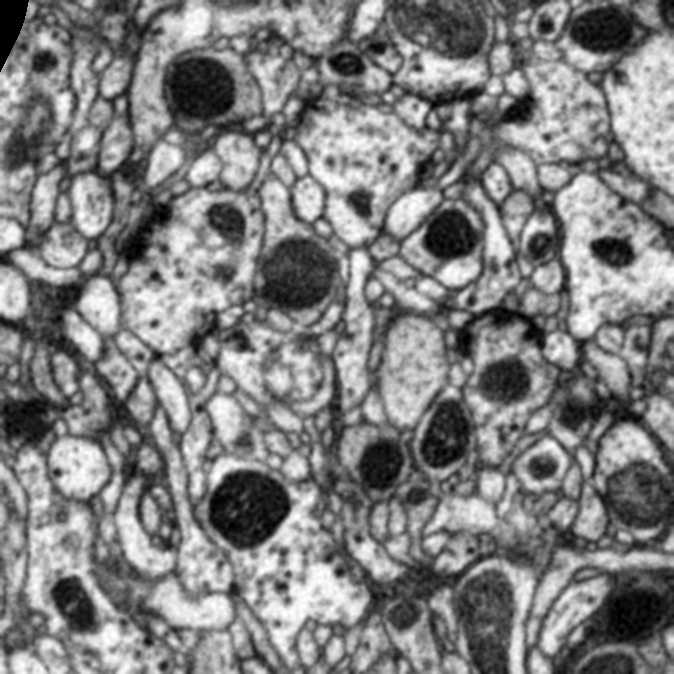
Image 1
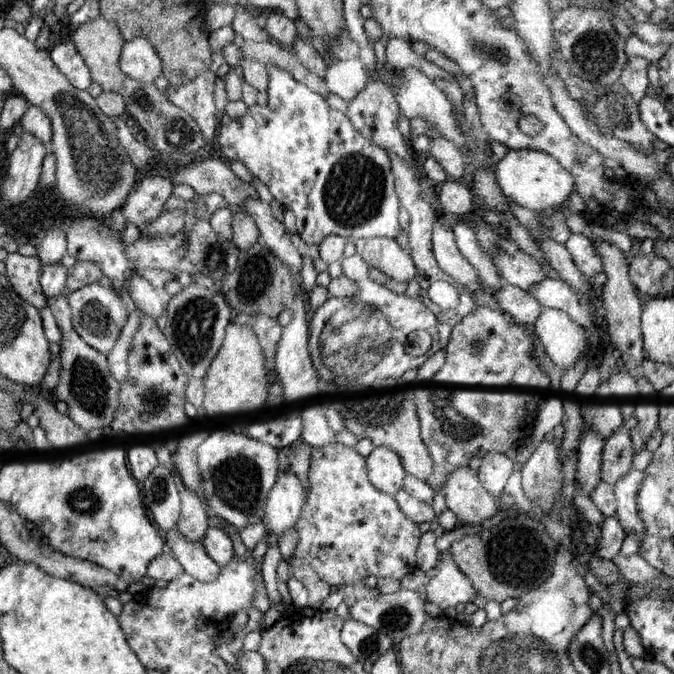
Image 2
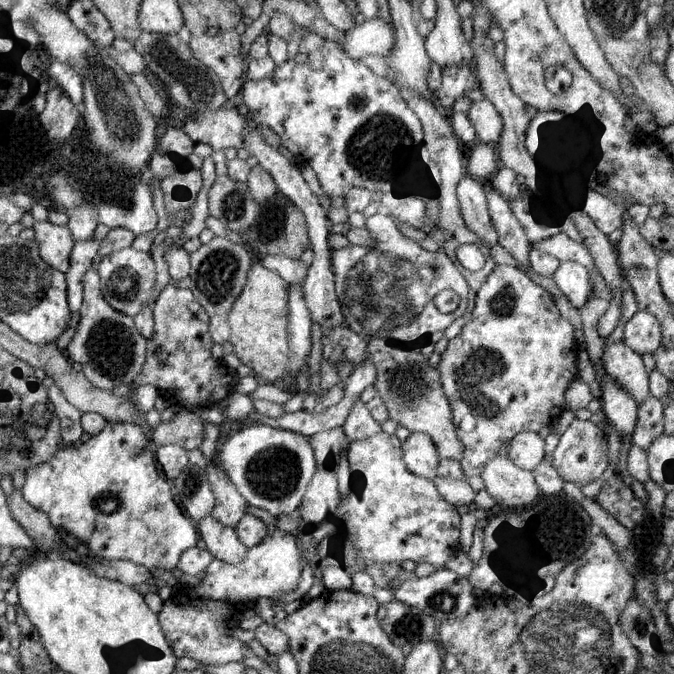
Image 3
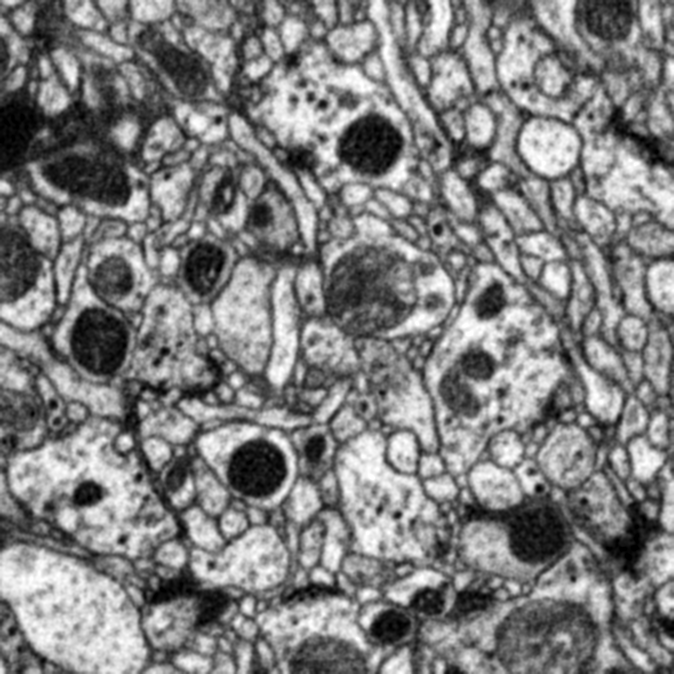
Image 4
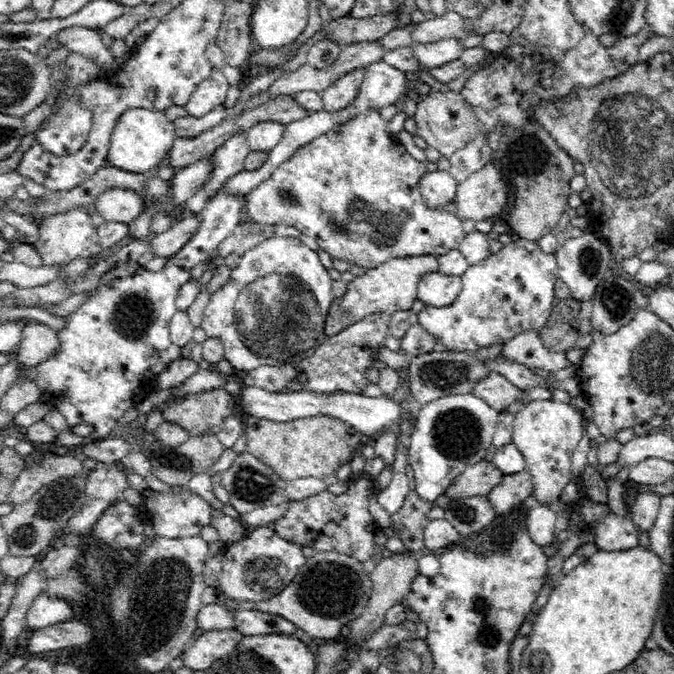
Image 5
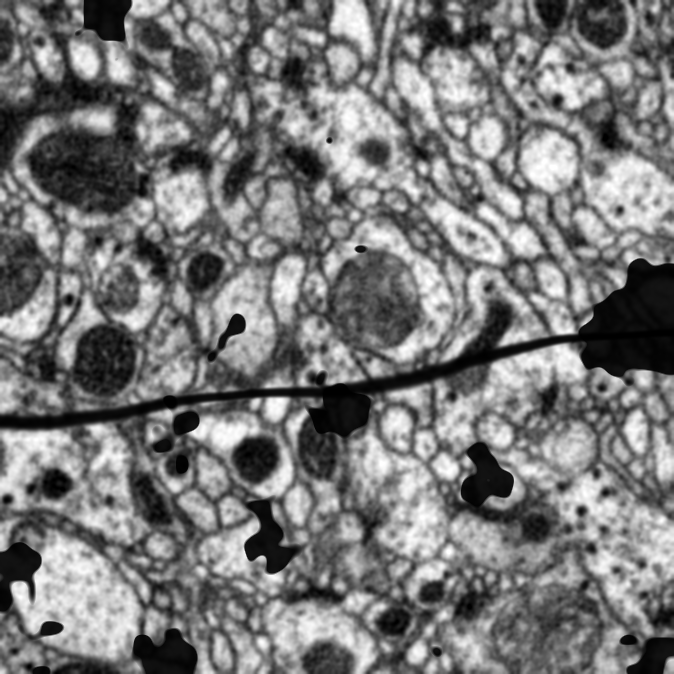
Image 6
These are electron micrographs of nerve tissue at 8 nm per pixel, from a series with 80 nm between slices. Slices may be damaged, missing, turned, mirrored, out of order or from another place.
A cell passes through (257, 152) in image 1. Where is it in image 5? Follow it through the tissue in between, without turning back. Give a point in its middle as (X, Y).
(482, 195)

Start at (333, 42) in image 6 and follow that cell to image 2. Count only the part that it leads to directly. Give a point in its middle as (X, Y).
(345, 79)

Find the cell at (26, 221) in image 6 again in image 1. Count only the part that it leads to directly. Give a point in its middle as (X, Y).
(591, 524)

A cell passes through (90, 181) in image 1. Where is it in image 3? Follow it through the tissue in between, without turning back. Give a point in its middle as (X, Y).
(622, 363)

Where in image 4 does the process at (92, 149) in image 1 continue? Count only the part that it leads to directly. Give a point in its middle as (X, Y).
(635, 418)

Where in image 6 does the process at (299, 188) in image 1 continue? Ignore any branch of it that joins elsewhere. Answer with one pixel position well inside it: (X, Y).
(396, 425)

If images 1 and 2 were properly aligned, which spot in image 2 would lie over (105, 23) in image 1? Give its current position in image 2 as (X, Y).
(629, 595)

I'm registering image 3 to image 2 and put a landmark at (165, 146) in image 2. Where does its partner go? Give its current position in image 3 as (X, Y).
(187, 104)

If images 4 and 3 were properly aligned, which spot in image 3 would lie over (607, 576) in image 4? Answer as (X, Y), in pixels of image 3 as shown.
(626, 572)

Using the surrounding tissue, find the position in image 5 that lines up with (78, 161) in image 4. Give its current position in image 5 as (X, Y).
(148, 610)

